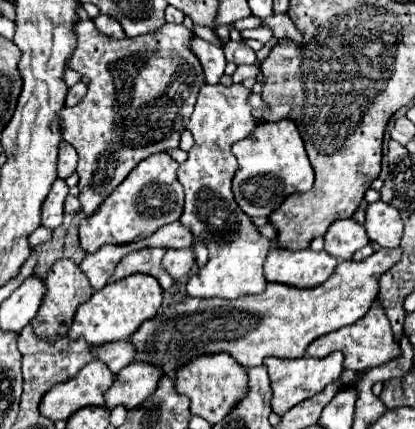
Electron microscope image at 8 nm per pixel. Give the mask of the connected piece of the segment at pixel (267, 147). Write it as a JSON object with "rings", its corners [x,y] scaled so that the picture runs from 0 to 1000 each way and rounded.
{"rings":[[[699,277],[627,287],[602,319],[559,338],[559,357],[573,371],[573,399],[559,417],[559,450],[598,506],[646,506],[694,455],[747,445],[757,431],[757,399],[742,375],[733,329],[718,296]]]}

